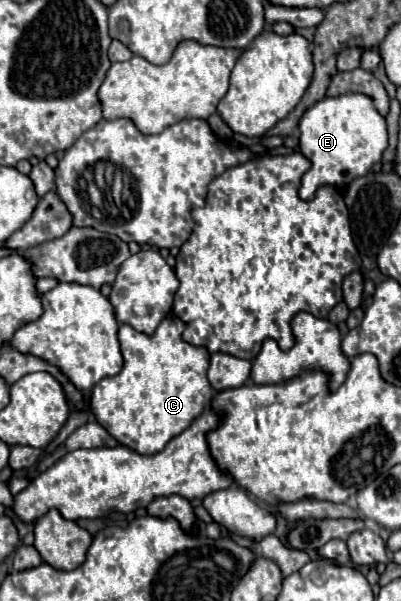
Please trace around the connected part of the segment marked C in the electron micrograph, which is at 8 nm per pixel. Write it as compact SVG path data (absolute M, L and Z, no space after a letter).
M176 317L164 319L152 337L138 333L130 325L122 323L118 329L118 341L120 341L122 357L124 357L124 367L118 375L102 379L92 389L90 407L92 407L92 415L96 417L96 421L118 443L122 443L138 453L150 455L150 453L162 451L172 437L180 435L208 407L208 403L214 395L214 389L210 387L210 383L206 379L210 353L204 347L194 347L190 343L184 343L182 331L184 331L184 323Z

